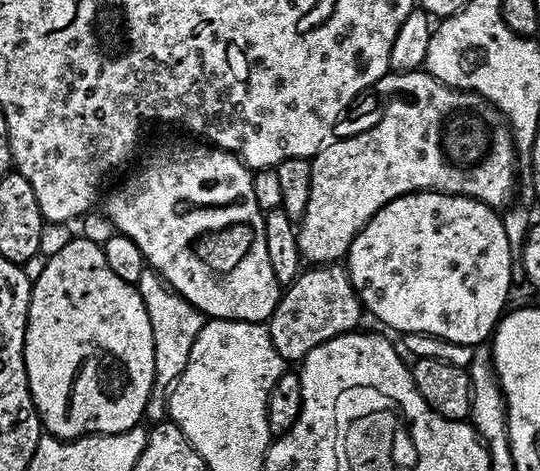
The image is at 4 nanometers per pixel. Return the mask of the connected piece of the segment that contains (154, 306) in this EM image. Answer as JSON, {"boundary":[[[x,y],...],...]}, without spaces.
{"boundary":[[[143,269],[136,285],[140,300],[144,300],[144,308],[148,312],[148,324],[152,324],[154,383],[150,389],[150,399],[146,405],[144,418],[147,423],[153,424],[167,417],[170,390],[176,384],[180,372],[184,372],[184,364],[188,364],[188,355],[192,353],[192,344],[196,344],[196,336],[200,336],[200,328],[208,319],[192,304],[188,304],[184,296],[170,289],[163,282],[161,274],[152,269]]]}

